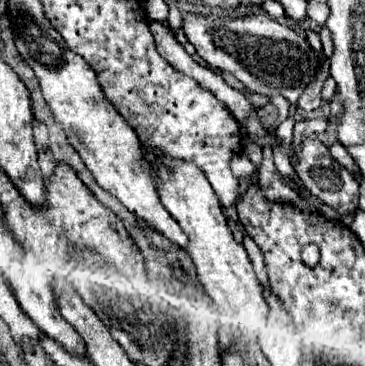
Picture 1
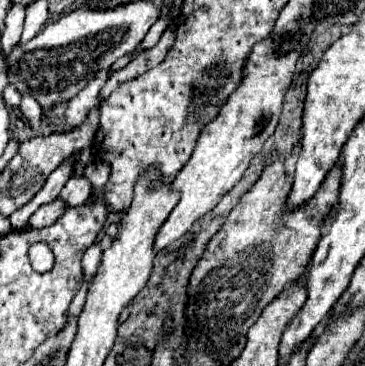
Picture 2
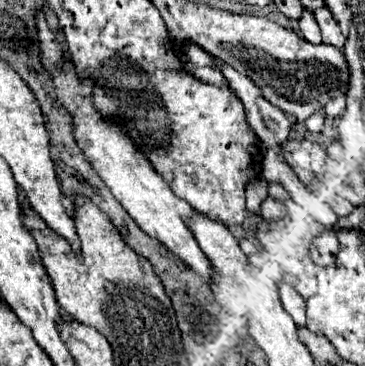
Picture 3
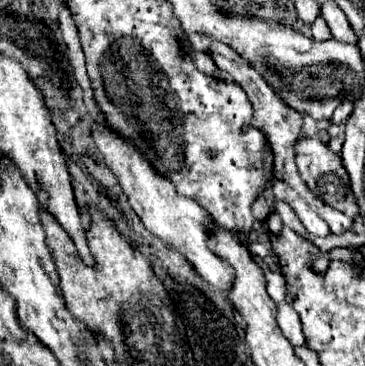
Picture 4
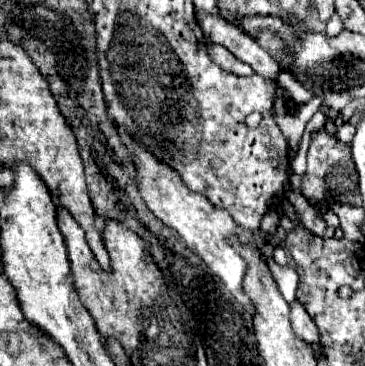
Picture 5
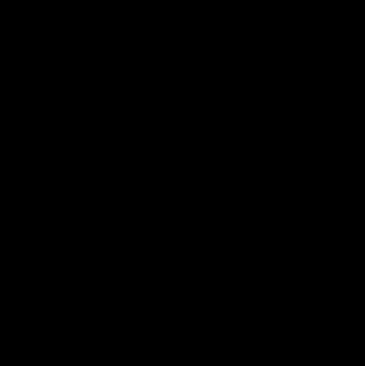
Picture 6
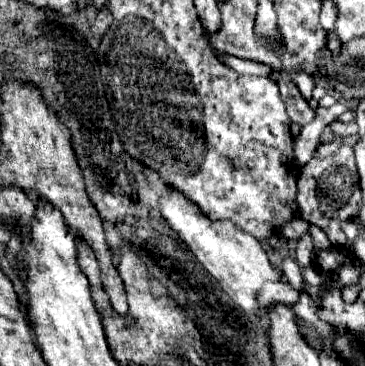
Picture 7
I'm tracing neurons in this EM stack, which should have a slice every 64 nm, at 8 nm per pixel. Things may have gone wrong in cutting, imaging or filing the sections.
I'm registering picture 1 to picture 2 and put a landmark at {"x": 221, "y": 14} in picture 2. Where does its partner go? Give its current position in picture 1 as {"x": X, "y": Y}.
{"x": 112, "y": 24}

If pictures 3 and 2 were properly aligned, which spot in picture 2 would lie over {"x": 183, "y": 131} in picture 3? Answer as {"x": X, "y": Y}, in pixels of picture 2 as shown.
{"x": 164, "y": 117}

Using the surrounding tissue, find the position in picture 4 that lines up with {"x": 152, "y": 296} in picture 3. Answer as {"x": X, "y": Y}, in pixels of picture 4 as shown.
{"x": 155, "y": 293}

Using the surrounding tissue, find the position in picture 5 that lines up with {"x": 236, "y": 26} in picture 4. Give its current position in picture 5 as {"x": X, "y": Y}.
{"x": 248, "y": 16}

